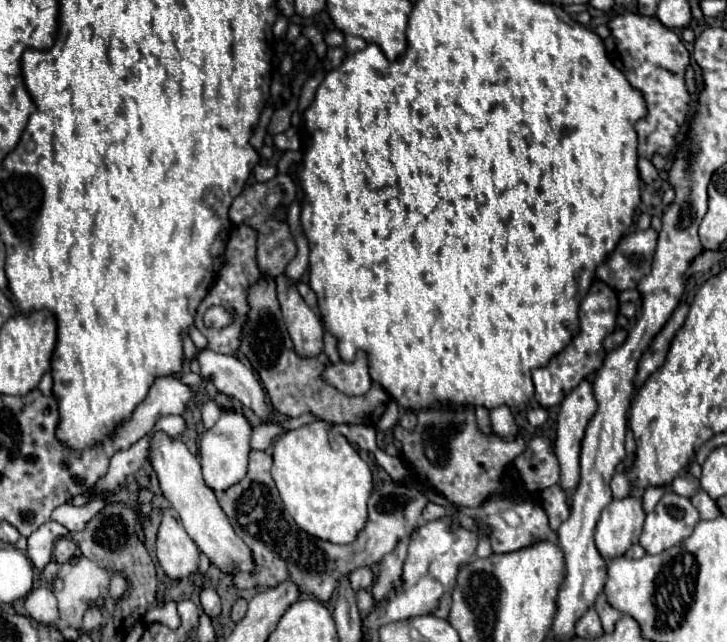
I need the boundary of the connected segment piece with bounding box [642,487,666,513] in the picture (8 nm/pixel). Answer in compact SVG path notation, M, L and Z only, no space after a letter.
M650 487L650 489L644 493L642 501L644 501L644 511L646 511L646 513L650 513L650 511L656 507L656 503L658 503L658 499L664 495L664 491L666 491L666 489Z

